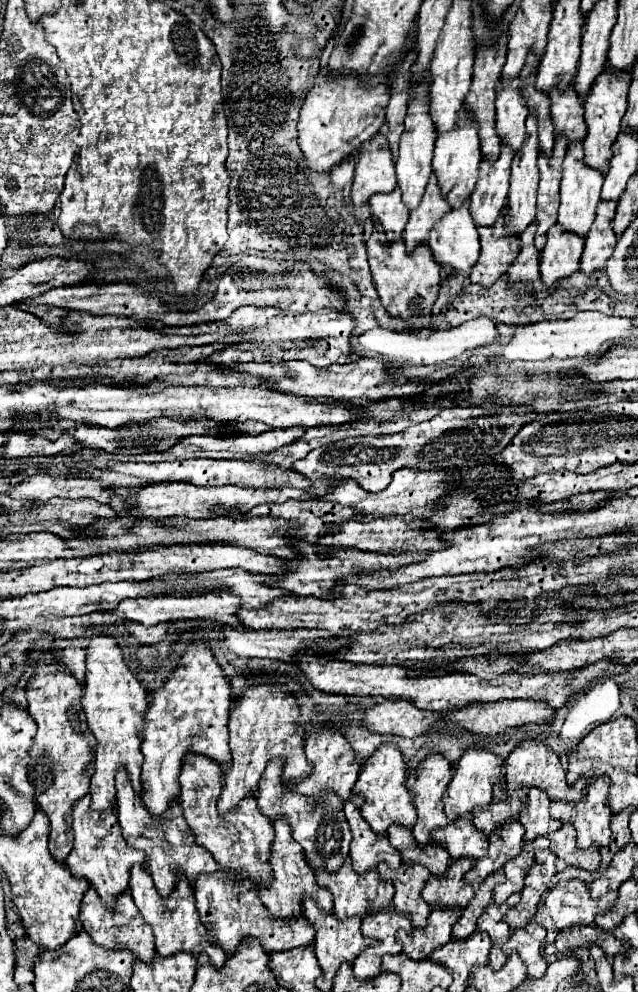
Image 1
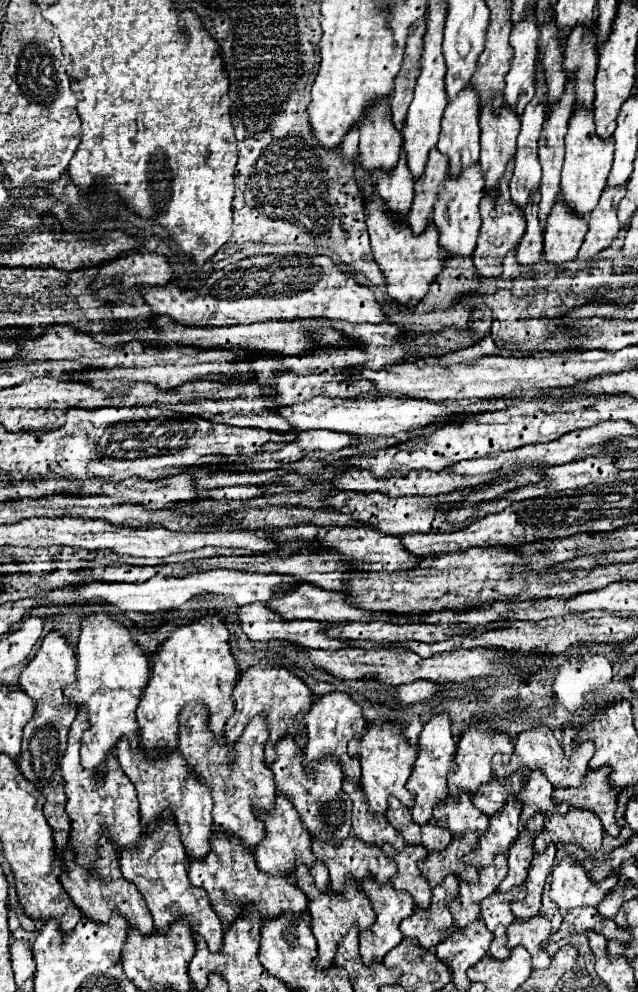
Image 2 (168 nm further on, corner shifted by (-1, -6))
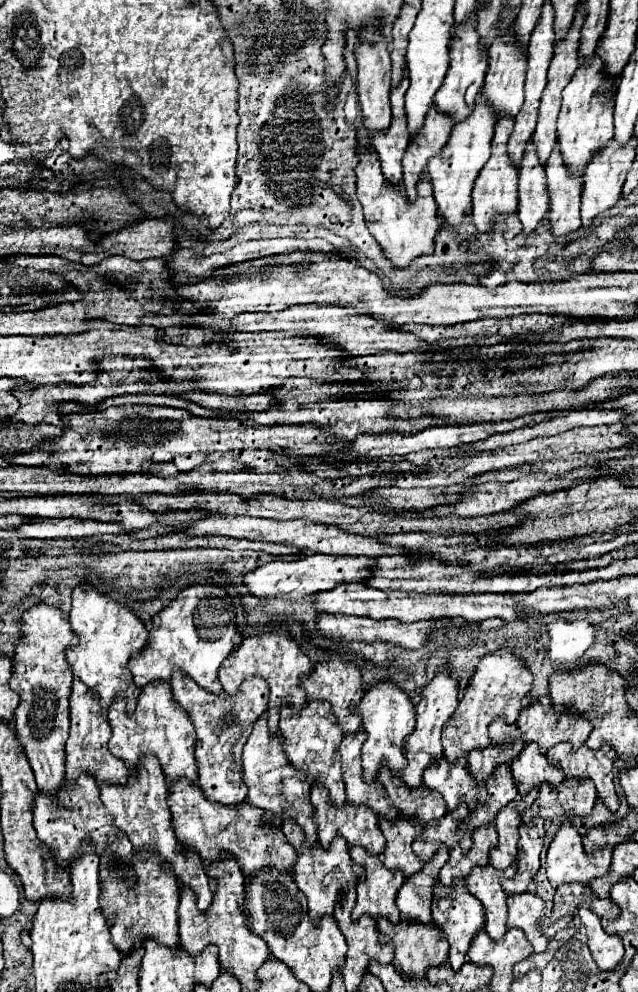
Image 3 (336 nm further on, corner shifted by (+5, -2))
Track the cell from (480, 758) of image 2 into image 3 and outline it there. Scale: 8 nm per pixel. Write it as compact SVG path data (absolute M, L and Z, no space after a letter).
M499 647L497 651L487 653L477 663L477 669L471 677L469 687L465 689L463 699L459 701L457 711L449 717L449 723L443 727L443 755L449 761L455 761L457 757L467 757L471 749L483 749L489 745L487 725L497 719L505 717L509 725L517 721L517 715L523 707L523 697L531 691L533 673L523 663L521 657L515 655L513 649Z

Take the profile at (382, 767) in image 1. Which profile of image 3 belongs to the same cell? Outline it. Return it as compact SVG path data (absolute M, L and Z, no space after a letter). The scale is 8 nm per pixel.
M379 683L373 685L365 697L359 703L359 713L363 717L363 729L367 731L367 741L361 749L363 757L363 779L371 783L381 767L381 761L385 759L391 771L401 771L405 767L405 755L403 755L403 741L411 735L415 729L415 707L409 699L409 695L397 687L395 683Z

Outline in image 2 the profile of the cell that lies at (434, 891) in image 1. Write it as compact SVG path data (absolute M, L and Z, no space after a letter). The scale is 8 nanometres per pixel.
M467 833L463 837L455 837L447 849L429 853L429 857L419 865L423 869L423 877L429 881L429 885L437 887L439 883L445 881L447 875L455 875L459 881L475 883L477 871L469 871L467 869L469 865L465 863L463 857L475 851L477 839L479 837L475 833Z

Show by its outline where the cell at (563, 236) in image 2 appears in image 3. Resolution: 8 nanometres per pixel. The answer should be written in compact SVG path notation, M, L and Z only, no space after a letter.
M553 149L553 155L545 163L549 179L549 219L555 237L575 233L581 227L579 205L581 205L581 179L569 179L565 163L561 163L561 151Z

